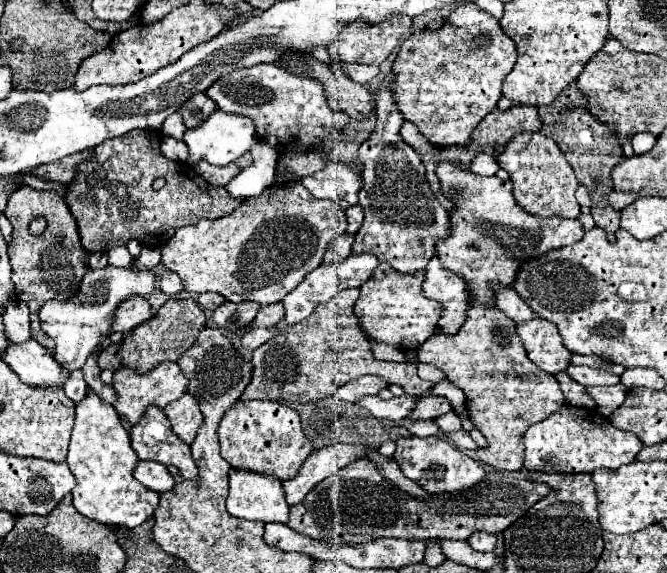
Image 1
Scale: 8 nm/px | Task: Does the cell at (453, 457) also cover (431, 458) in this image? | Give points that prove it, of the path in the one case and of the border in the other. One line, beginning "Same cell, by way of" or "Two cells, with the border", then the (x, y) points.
Same cell, by way of (442, 458)

